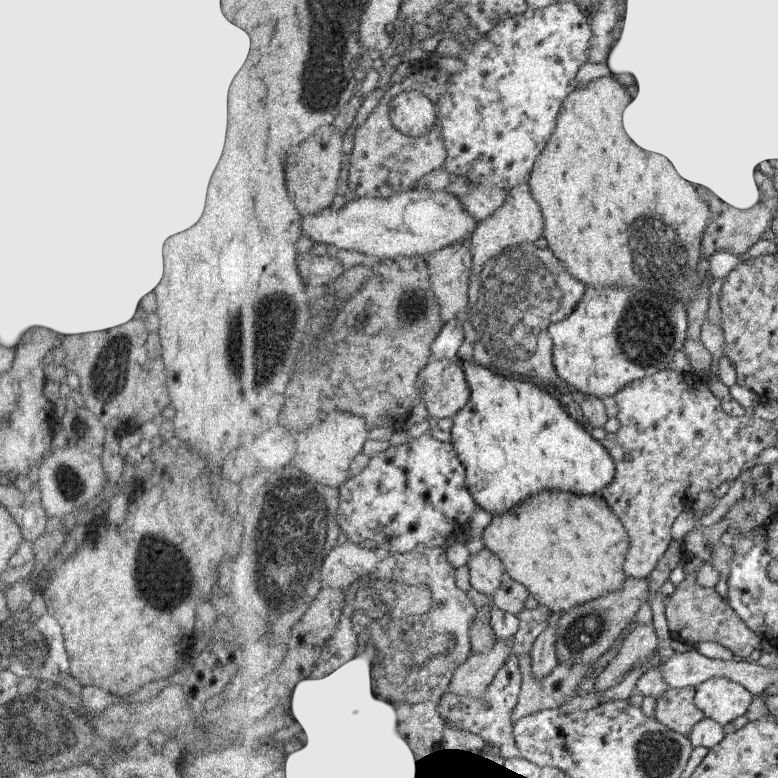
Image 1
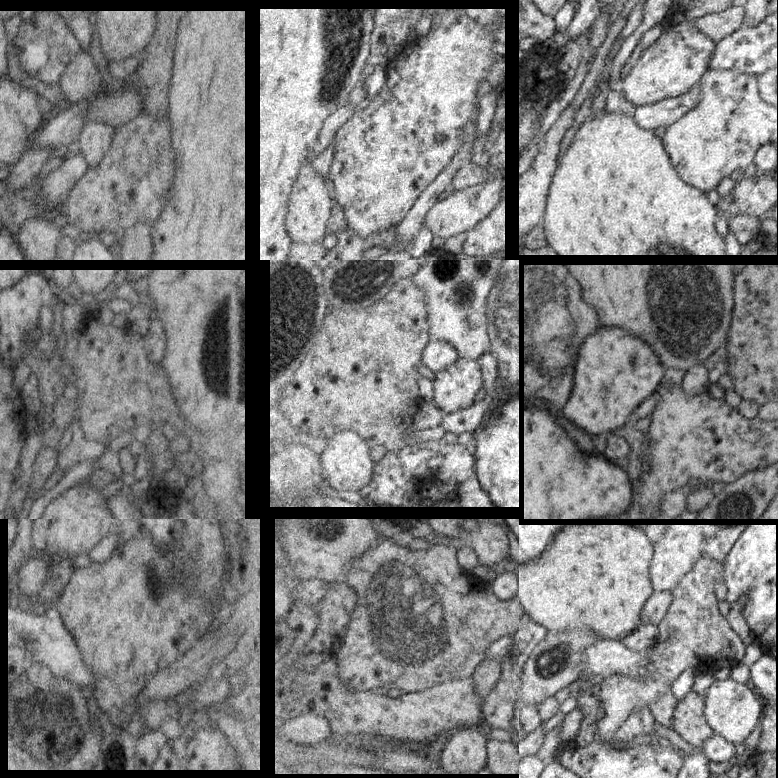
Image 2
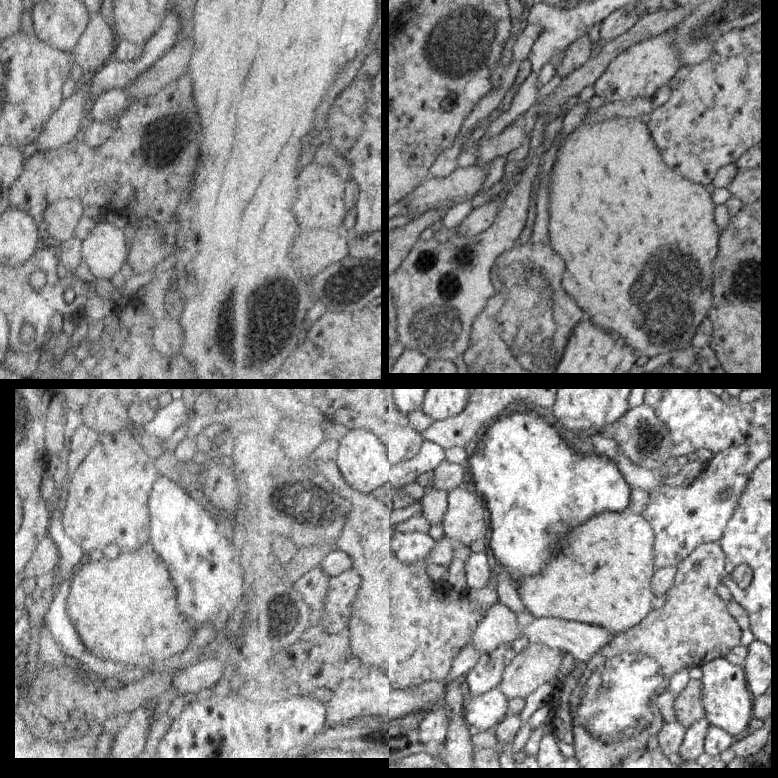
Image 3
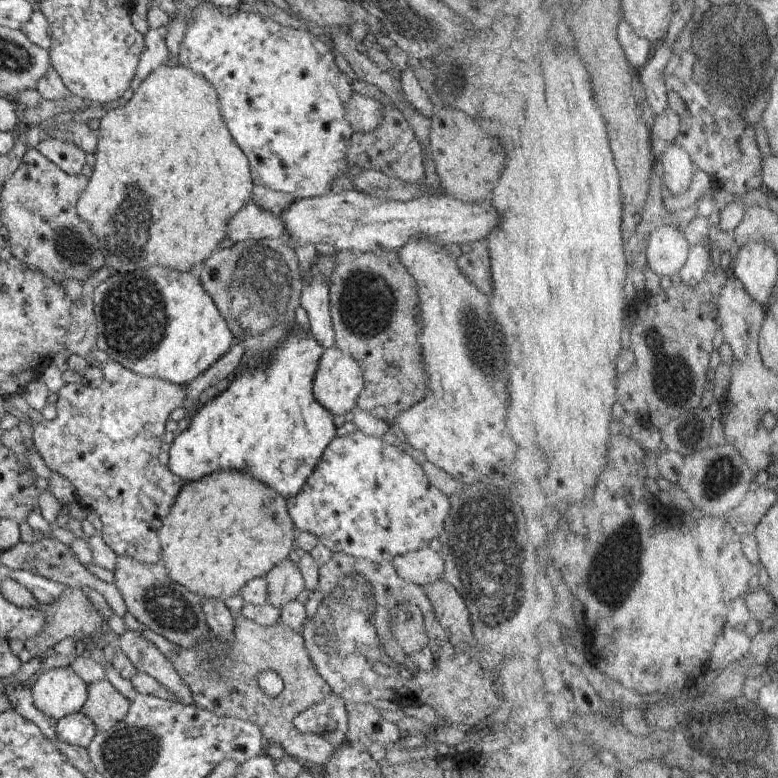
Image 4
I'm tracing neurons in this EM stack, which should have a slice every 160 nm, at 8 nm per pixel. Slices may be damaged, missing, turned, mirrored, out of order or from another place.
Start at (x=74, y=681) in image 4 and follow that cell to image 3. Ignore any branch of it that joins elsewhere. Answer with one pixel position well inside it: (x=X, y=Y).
(x=726, y=700)

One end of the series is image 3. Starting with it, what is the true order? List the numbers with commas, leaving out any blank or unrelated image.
3, 2, 1, 4

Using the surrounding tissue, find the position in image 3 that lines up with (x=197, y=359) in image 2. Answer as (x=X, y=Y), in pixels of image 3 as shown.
(x=203, y=339)

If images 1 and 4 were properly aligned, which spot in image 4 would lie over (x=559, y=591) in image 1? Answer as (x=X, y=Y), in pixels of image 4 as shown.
(x=218, y=591)

